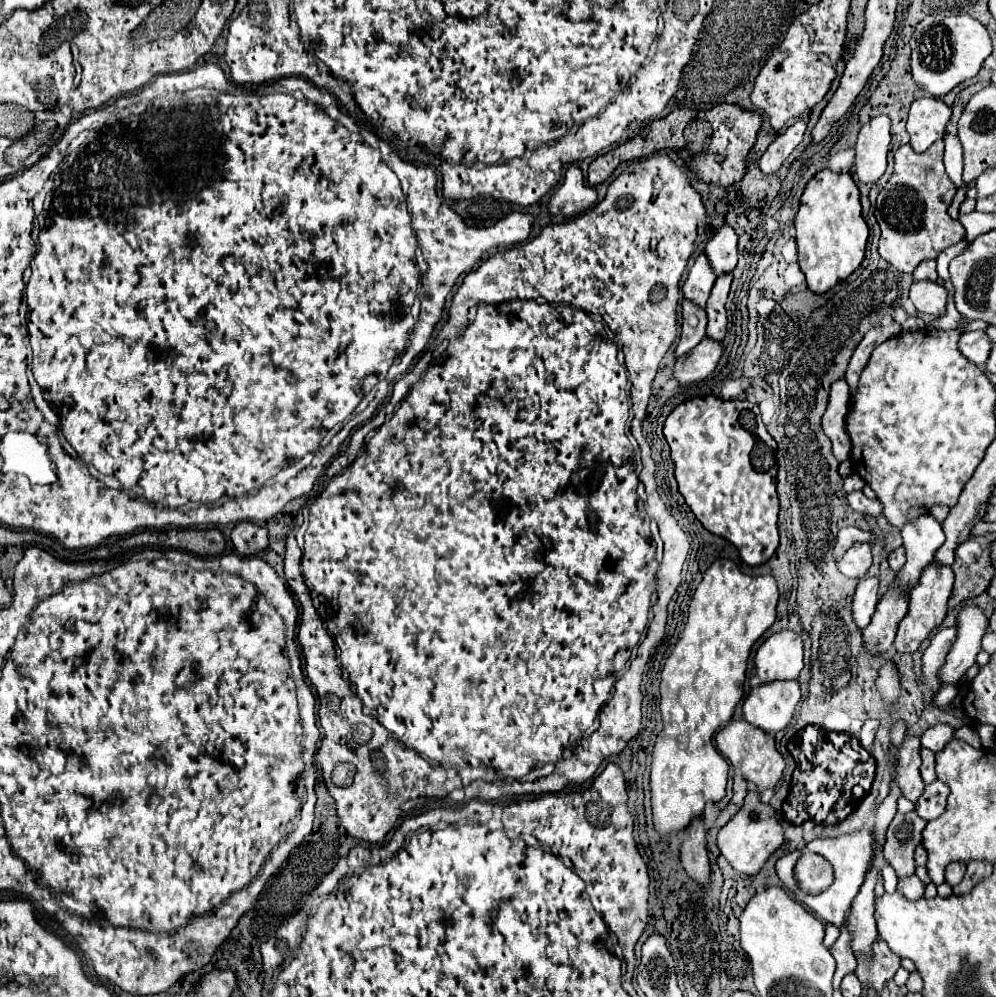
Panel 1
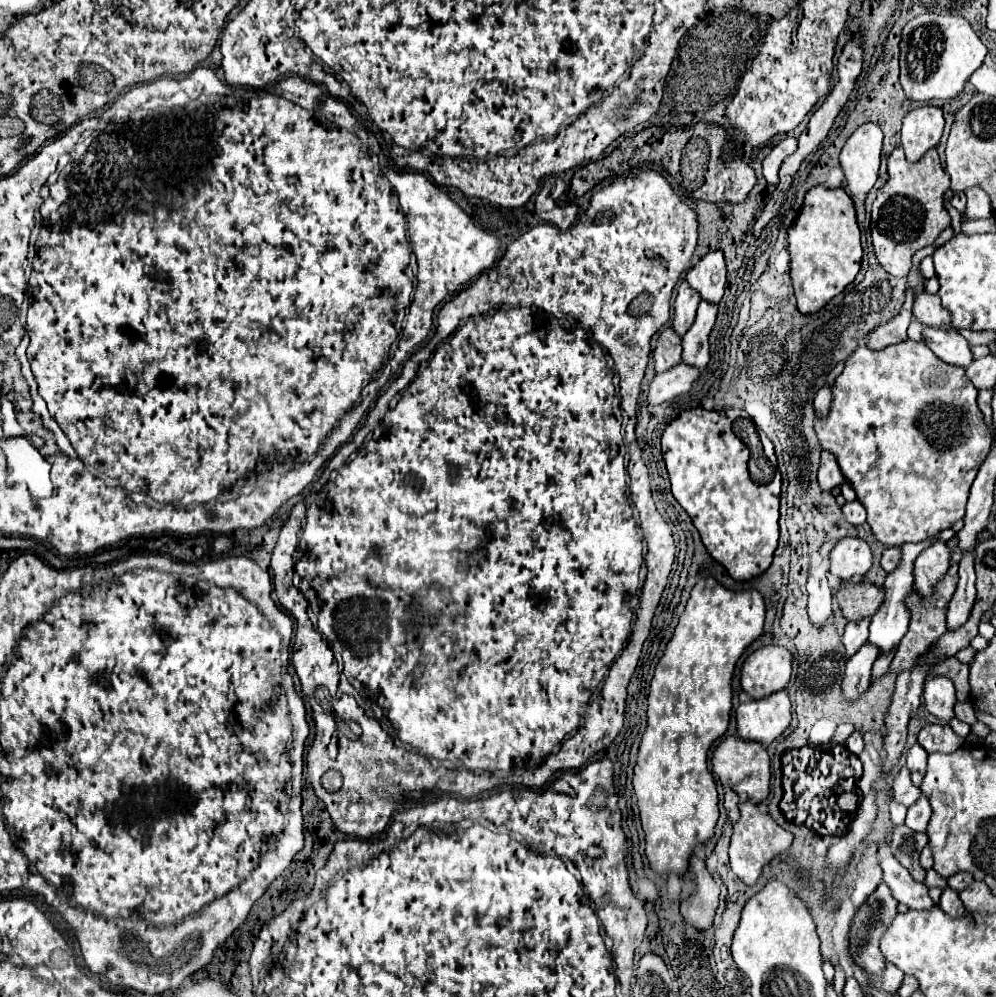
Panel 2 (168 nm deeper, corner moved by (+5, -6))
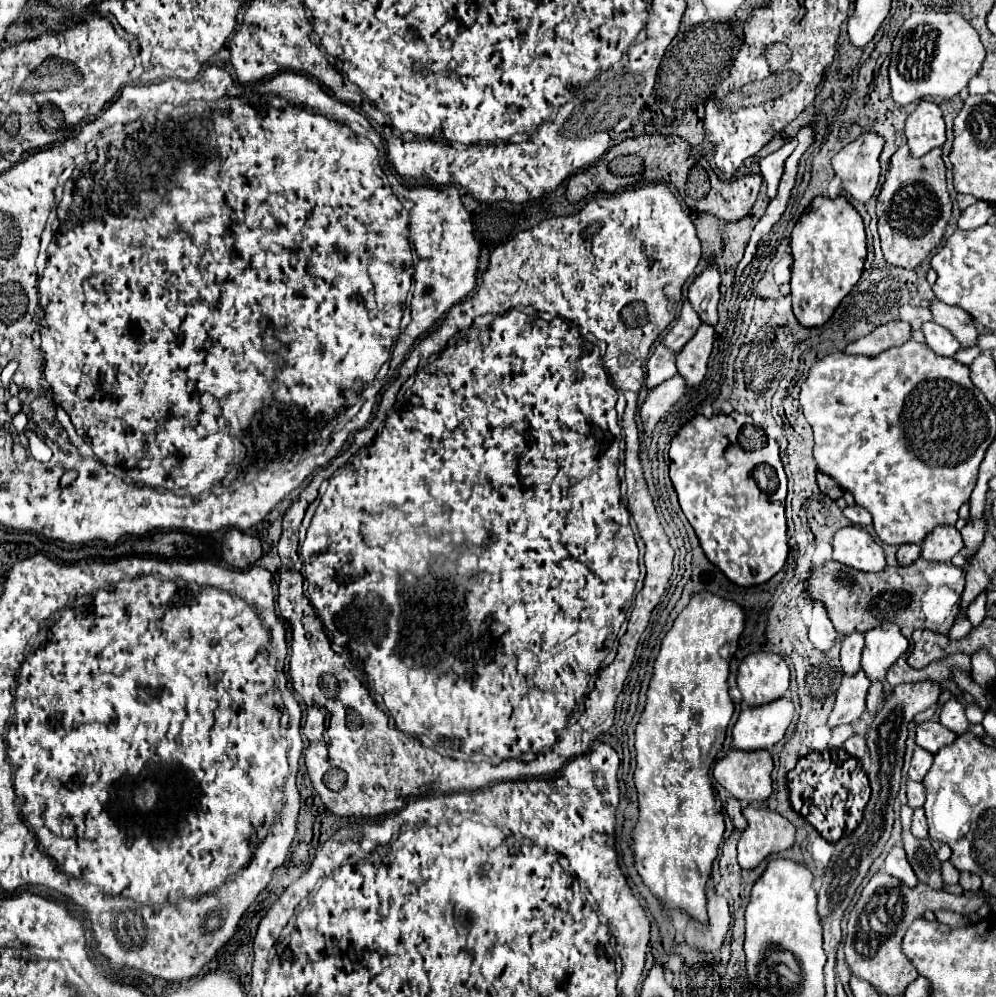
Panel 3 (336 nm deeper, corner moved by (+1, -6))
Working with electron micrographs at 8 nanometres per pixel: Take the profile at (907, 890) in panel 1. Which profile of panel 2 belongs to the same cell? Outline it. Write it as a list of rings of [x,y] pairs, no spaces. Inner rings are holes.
[[[890,854],[884,856],[880,866],[884,870],[884,882],[890,886],[892,896],[900,904],[906,904],[908,908],[914,908],[914,910],[930,908],[934,904],[928,896],[928,888],[922,882],[916,882],[914,878],[910,878],[908,870],[894,856]]]

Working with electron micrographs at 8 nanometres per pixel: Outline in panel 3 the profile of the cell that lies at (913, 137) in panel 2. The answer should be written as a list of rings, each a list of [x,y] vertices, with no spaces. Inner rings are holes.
[[[922,100],[918,108],[908,116],[904,132],[908,138],[910,154],[916,158],[924,156],[932,148],[942,146],[946,140],[942,110],[934,102]]]

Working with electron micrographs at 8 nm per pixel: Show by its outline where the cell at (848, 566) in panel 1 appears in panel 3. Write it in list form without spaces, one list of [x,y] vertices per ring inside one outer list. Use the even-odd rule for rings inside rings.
[[[846,526],[834,534],[834,560],[864,572],[880,572],[886,566],[882,546],[860,526]]]

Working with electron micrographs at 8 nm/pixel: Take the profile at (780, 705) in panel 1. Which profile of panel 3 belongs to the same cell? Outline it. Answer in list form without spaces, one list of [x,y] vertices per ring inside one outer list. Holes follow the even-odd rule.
[[[790,698],[744,710],[732,726],[732,744],[736,750],[770,750],[778,744],[792,722],[794,706]]]

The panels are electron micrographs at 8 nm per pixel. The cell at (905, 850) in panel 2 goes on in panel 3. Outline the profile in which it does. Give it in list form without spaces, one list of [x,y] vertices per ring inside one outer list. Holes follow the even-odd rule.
[[[908,830],[904,832],[904,850],[908,854],[908,862],[912,870],[916,872],[918,880],[928,884],[934,890],[942,890],[942,874],[940,874],[940,860],[936,858],[936,852],[930,844],[930,840],[918,840]]]

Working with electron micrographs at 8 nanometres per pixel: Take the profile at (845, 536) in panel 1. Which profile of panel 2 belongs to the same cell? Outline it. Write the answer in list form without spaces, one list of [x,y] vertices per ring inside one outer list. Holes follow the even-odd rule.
[[[826,542],[822,546],[822,562],[820,566],[816,566],[814,570],[810,570],[808,576],[808,616],[810,622],[814,622],[816,626],[820,626],[822,622],[826,622],[832,614],[832,590],[828,590],[828,580],[826,580],[826,572],[830,568],[830,560],[828,554],[834,548],[834,542]]]

